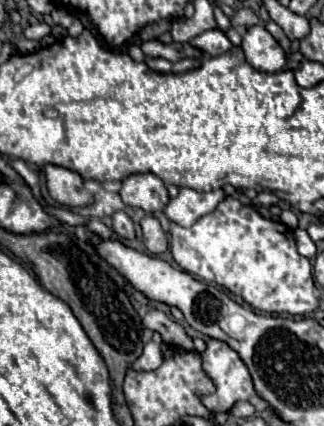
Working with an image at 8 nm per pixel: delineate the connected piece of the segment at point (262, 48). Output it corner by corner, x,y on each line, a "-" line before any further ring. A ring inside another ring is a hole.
264,24
248,28
242,36
242,48
250,66
262,72
280,72
286,66
286,54
270,36

